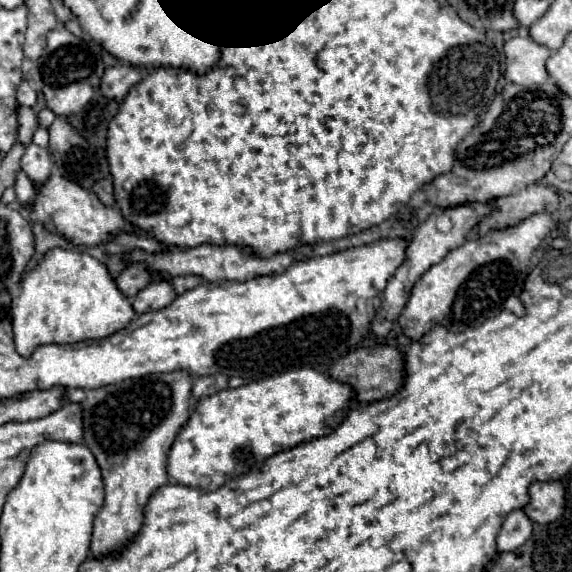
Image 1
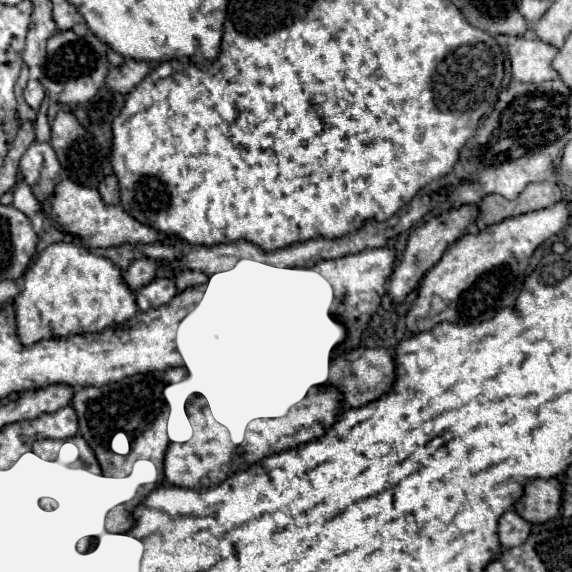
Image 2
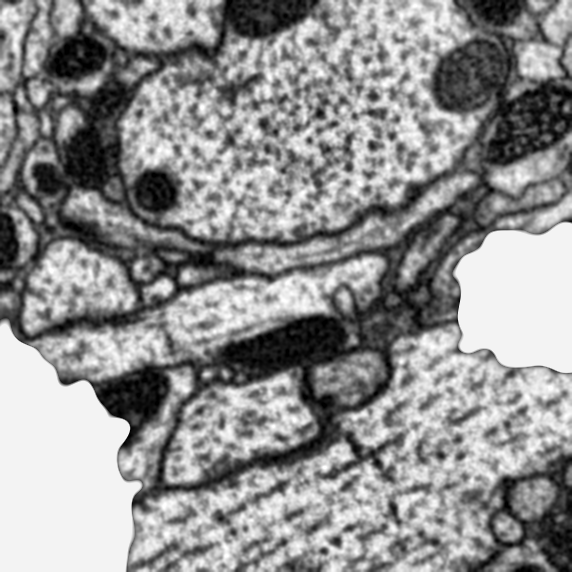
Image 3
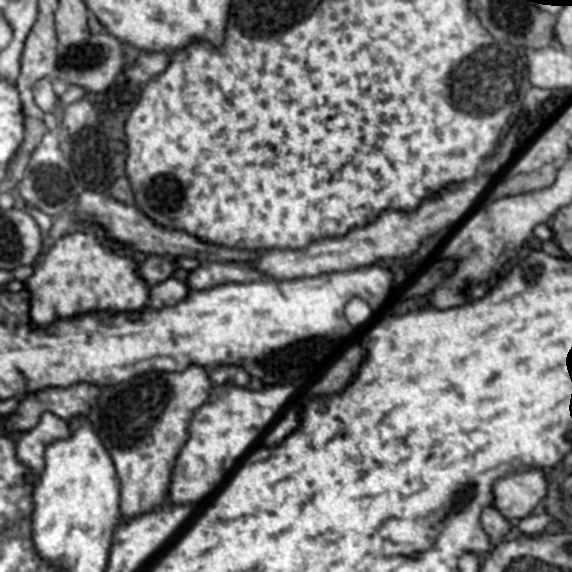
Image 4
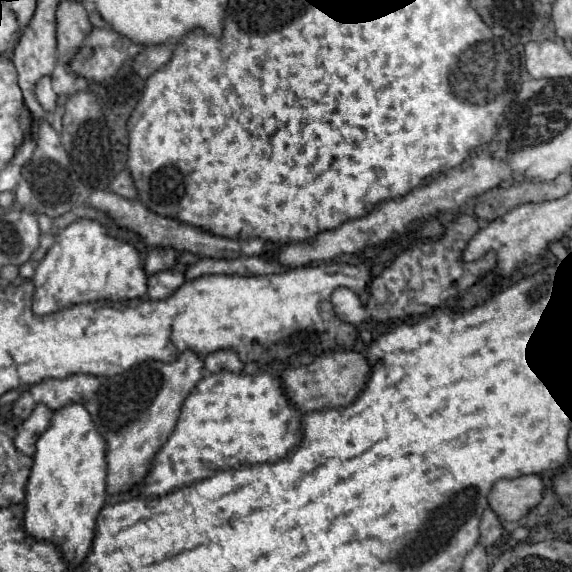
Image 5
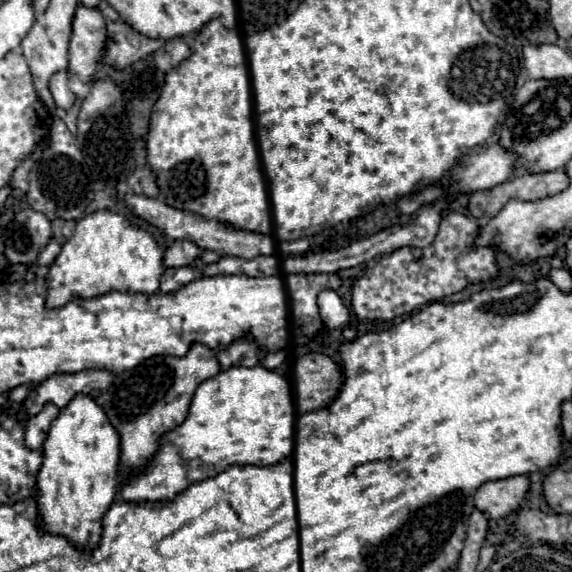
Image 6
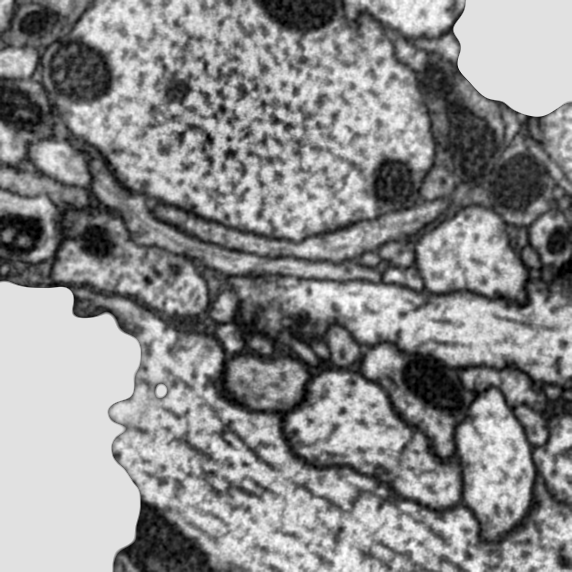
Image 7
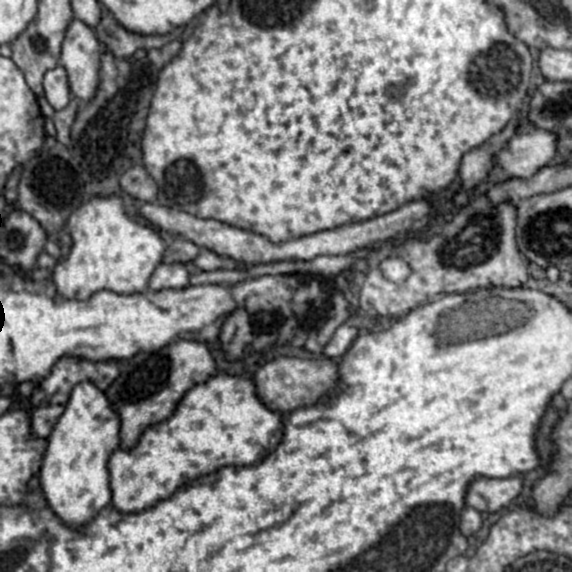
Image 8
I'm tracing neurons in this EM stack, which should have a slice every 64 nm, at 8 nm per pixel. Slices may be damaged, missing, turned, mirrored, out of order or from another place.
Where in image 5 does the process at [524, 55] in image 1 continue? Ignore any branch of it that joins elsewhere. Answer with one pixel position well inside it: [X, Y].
[544, 60]

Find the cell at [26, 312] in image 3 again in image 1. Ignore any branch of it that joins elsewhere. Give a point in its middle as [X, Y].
[67, 298]

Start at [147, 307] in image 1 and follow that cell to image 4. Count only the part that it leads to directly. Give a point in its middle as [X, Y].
[169, 293]

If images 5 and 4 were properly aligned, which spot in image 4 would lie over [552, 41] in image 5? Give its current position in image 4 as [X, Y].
[560, 48]

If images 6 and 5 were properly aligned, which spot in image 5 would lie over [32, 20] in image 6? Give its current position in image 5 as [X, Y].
[21, 22]

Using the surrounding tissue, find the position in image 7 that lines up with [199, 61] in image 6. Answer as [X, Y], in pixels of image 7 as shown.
[387, 63]

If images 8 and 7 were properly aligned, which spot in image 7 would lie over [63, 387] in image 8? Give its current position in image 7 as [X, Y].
[508, 387]

